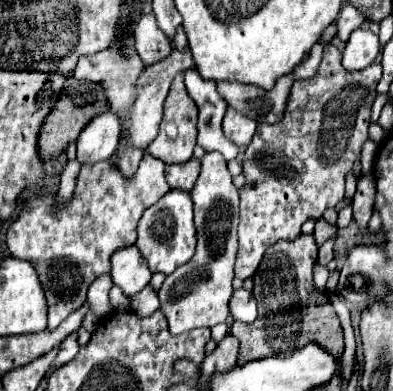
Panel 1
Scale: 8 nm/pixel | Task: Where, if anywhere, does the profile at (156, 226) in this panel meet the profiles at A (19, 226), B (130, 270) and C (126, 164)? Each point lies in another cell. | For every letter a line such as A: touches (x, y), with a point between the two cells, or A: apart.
A: touches (144, 212)
B: touches (144, 258)
C: apart

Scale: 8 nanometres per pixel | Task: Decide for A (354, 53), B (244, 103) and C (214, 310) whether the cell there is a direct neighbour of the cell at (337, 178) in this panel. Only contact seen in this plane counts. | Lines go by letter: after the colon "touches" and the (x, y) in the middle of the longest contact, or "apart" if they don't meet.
A: touches (347, 68)
B: touches (285, 109)
C: touches (237, 232)

